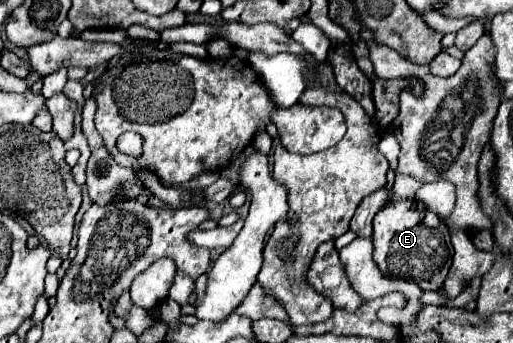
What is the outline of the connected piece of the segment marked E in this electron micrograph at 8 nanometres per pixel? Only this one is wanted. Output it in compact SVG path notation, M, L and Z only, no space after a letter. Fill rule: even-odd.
M399 199L391 201L373 219L373 261L387 277L407 279L417 283L423 291L439 291L451 267L449 229L439 215L425 209L423 203Z

